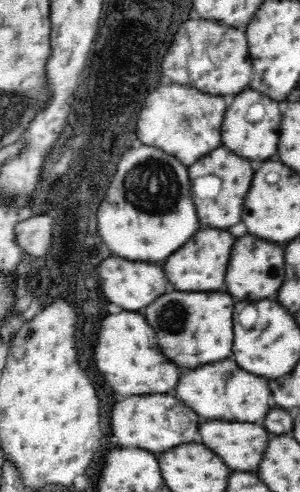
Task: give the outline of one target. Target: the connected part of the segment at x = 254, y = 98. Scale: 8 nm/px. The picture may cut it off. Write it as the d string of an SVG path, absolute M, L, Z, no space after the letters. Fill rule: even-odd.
M246 88L237 95L232 96L230 106L226 110L224 122L222 122L222 143L234 153L246 156L246 158L260 158L266 160L278 152L278 144L281 136L282 112L284 102L274 100L274 97L266 95L254 88ZM256 104L262 104L264 114L260 120L252 120L252 108Z

